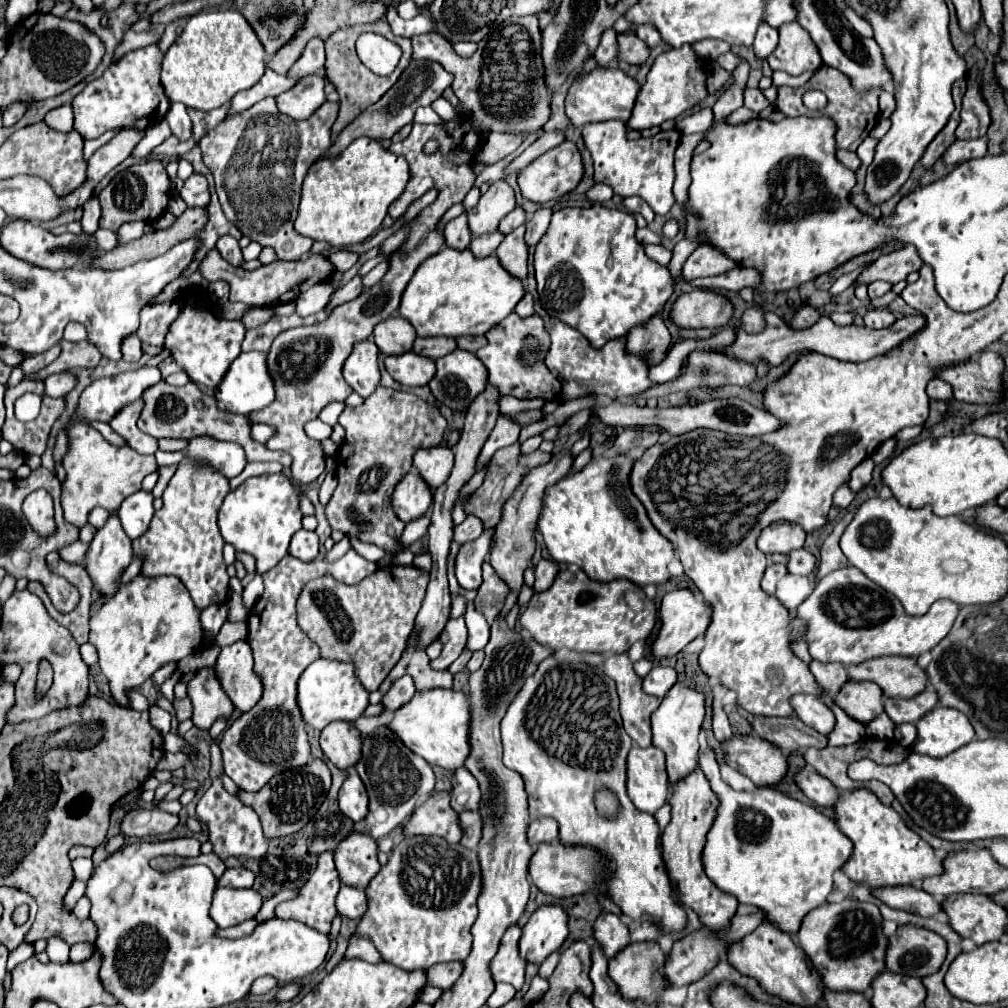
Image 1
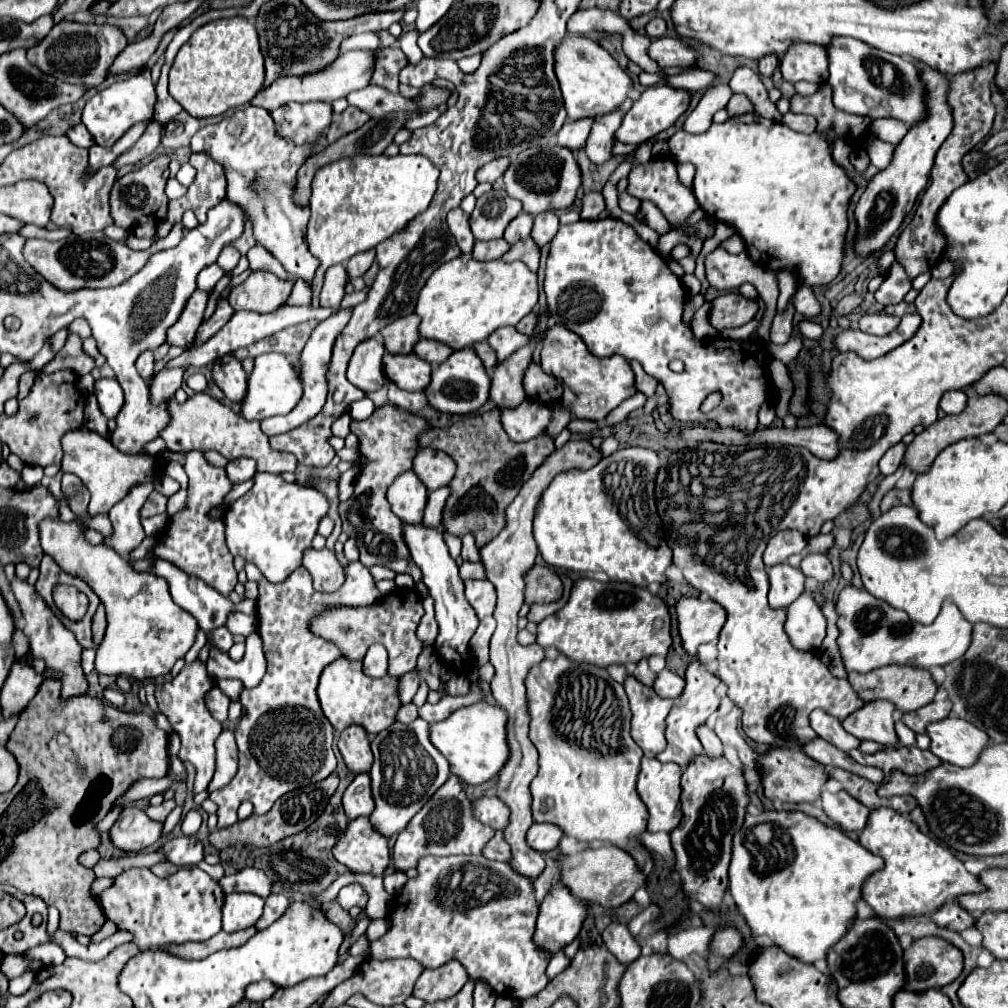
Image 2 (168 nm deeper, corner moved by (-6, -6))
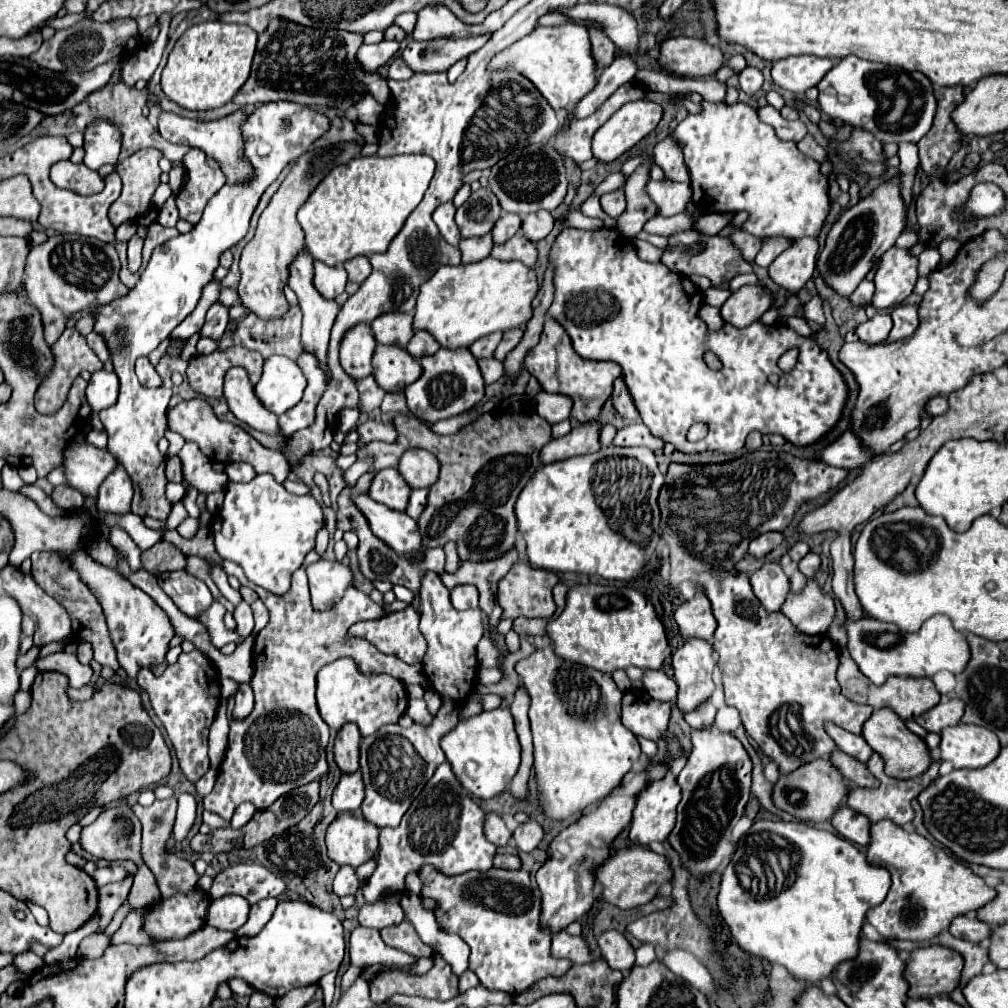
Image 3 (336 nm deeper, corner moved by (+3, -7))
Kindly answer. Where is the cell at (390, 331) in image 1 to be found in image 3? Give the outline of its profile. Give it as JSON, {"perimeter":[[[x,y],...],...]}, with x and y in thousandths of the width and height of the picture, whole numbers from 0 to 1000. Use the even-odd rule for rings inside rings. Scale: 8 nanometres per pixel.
{"perimeter":[[[383,311],[375,314],[369,322],[371,336],[379,342],[403,344],[411,332],[409,311]]]}

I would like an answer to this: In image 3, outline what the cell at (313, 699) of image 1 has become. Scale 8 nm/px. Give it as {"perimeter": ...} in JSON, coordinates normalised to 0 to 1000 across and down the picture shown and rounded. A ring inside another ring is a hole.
{"perimeter":[[[337,652],[315,666],[313,693],[319,713],[327,723],[337,723],[341,717],[353,717],[357,727],[369,729],[385,717],[393,717],[405,701],[405,689],[401,680],[387,670],[359,670],[353,664],[349,652]]]}

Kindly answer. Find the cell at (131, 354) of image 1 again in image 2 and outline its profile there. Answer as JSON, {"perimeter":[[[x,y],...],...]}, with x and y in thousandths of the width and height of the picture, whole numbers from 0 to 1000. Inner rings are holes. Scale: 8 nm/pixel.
{"perimeter":[[[142,349],[136,355],[136,367],[138,367],[138,371],[144,377],[150,377],[154,373],[154,367],[152,367],[152,349]]]}

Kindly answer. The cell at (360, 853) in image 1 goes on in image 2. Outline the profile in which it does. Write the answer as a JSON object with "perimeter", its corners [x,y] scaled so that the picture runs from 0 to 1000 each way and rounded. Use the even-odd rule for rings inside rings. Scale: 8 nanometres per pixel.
{"perimeter":[[[352,812],[346,813],[342,827],[330,839],[330,849],[348,865],[378,869],[386,857],[384,831],[370,823],[366,812]]]}

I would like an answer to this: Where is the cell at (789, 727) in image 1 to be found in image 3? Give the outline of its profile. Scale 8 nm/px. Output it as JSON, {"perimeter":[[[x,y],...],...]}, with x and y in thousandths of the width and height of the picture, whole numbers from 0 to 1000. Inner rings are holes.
{"perimeter":[[[825,745],[823,747],[823,755],[825,759],[845,777],[849,777],[851,781],[871,781],[871,773],[859,763],[857,757],[851,757],[847,751],[835,747],[835,745]]]}

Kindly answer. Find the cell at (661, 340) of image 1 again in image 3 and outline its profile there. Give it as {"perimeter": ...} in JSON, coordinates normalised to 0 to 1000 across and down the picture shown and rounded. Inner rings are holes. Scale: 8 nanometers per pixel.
{"perimeter":[[[617,372],[609,378],[609,390],[607,398],[611,408],[621,416],[633,416],[633,406],[629,406],[629,396],[625,396],[625,388],[621,388],[621,380]]]}

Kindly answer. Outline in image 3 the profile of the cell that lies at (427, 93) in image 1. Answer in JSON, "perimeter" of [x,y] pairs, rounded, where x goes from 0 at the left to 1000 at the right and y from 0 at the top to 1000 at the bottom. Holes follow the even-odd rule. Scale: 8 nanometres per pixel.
{"perimeter":[[[339,140],[329,146],[321,148],[310,148],[302,152],[288,168],[284,178],[280,180],[278,188],[262,207],[256,219],[256,227],[252,235],[244,241],[238,257],[238,281],[236,281],[236,293],[238,301],[246,305],[250,311],[254,311],[260,316],[270,316],[280,313],[282,309],[272,309],[272,305],[282,305],[282,291],[280,285],[285,282],[287,263],[296,253],[296,249],[302,245],[302,233],[300,225],[296,225],[294,211],[298,203],[304,199],[304,195],[313,188],[313,184],[323,176],[331,164],[345,162],[347,158],[355,156],[359,150],[359,144],[355,140]]]}

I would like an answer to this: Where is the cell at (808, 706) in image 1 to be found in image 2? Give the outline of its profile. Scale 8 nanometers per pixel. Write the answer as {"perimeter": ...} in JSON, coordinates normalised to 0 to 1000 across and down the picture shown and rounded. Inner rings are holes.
{"perimeter":[[[809,704],[805,706],[805,722],[809,722],[809,726],[824,736],[826,740],[832,740],[836,746],[844,746],[844,744],[850,744],[852,742],[852,732],[848,732],[846,728],[842,728],[834,716],[826,710],[822,710],[820,706],[816,704]]]}

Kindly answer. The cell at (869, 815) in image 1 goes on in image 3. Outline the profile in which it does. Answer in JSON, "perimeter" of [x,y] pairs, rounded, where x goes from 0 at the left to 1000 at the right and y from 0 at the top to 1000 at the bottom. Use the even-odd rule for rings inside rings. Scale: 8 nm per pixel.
{"perimeter":[[[871,814],[863,818],[861,854],[877,860],[885,868],[885,878],[879,892],[861,904],[861,914],[871,922],[877,932],[905,932],[917,934],[938,924],[948,908],[958,908],[978,898],[988,890],[988,884],[980,880],[960,860],[950,856],[938,844],[927,840],[911,826],[901,826],[889,816]]]}

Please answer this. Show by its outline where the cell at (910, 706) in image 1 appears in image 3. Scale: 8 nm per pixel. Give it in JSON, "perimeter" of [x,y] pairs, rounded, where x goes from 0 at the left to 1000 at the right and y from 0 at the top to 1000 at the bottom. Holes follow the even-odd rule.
{"perimeter":[[[940,693],[940,695],[935,695],[935,697],[927,699],[923,705],[915,707],[909,713],[909,717],[923,727],[931,727],[940,719],[952,717],[954,705],[956,705],[956,697],[952,693]]]}

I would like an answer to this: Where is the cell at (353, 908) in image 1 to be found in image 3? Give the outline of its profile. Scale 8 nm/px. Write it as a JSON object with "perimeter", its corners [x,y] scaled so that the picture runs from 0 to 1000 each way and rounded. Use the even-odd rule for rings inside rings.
{"perimeter":[[[337,860],[335,868],[331,870],[331,886],[335,890],[341,890],[341,888],[353,888],[357,880],[357,874],[353,870],[353,864],[351,860]]]}

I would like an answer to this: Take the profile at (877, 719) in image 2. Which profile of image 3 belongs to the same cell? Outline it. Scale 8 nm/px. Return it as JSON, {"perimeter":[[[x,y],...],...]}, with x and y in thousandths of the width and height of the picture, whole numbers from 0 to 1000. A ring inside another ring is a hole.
{"perimeter":[[[881,701],[869,703],[863,709],[863,713],[859,713],[859,717],[855,719],[855,731],[869,747],[875,749],[875,753],[879,757],[879,767],[883,771],[903,773],[903,771],[917,767],[923,759],[923,751],[921,751],[921,743],[919,743],[917,735],[913,731],[909,731],[907,727],[903,727],[899,723],[897,715],[891,709],[887,709],[887,705],[883,705]]]}

